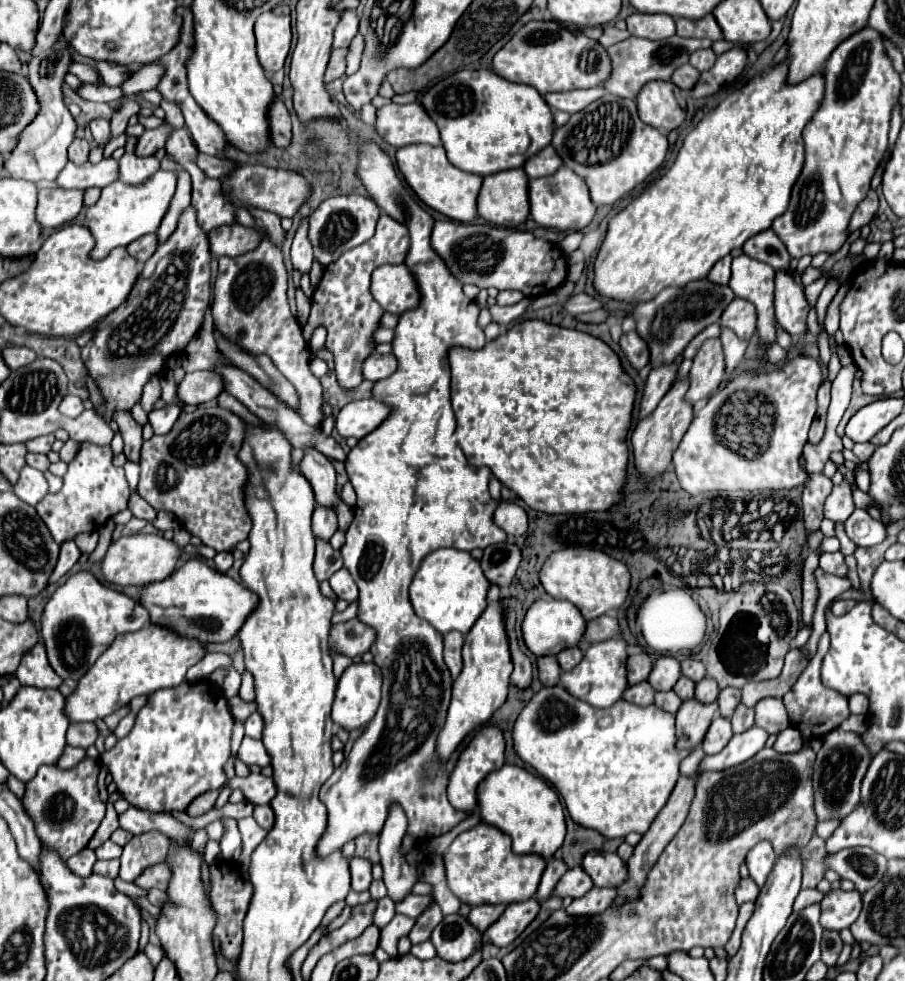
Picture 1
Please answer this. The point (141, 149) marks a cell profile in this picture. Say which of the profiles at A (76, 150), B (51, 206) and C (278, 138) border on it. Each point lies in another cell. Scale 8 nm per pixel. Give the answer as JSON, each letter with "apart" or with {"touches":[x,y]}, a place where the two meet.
{"A":"apart","B":"apart","C":"apart"}

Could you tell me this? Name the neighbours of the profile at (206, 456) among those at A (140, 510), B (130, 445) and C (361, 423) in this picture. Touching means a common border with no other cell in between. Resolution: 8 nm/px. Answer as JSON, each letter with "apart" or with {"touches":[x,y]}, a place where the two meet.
{"A":{"touches":[146,501]},"B":{"touches":[140,451]},"C":"apart"}

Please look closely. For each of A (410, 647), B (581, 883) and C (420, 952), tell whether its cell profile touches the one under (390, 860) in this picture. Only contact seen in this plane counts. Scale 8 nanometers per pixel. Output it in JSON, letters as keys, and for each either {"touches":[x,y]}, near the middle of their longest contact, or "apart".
{"A":{"touches":[387,814]},"B":"apart","C":"apart"}

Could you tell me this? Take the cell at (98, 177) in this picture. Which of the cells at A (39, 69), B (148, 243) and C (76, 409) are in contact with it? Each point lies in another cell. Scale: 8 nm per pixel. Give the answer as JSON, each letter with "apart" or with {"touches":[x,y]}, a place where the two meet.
{"A":{"touches":[61,170]},"B":"apart","C":"apart"}

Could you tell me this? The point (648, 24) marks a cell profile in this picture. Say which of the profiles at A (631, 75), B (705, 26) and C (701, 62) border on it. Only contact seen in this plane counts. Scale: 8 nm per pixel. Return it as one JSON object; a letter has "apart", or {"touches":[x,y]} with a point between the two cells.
{"A":{"touches":[652,39]},"B":{"touches":[675,26]},"C":"apart"}

